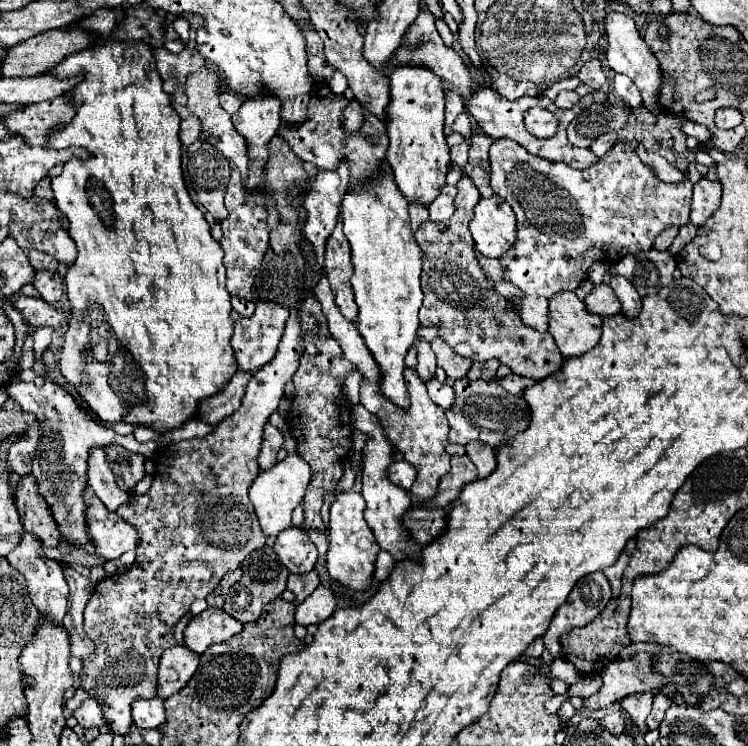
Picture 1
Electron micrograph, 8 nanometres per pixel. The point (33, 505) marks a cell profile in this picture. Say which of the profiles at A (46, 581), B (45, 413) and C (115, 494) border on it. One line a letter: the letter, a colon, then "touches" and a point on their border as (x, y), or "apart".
A: touches (36, 537)
B: touches (45, 502)
C: apart

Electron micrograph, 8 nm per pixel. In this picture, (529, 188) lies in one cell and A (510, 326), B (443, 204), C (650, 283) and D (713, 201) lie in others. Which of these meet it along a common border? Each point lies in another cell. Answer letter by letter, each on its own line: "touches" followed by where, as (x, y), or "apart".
A: touches (522, 320)
B: apart
C: touches (634, 254)
D: touches (690, 203)

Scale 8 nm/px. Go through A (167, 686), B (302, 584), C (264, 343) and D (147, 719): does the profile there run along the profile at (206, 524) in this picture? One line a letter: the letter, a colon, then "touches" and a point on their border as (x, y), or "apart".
A: touches (158, 667)
B: apart
C: touches (277, 345)
D: touches (134, 701)

